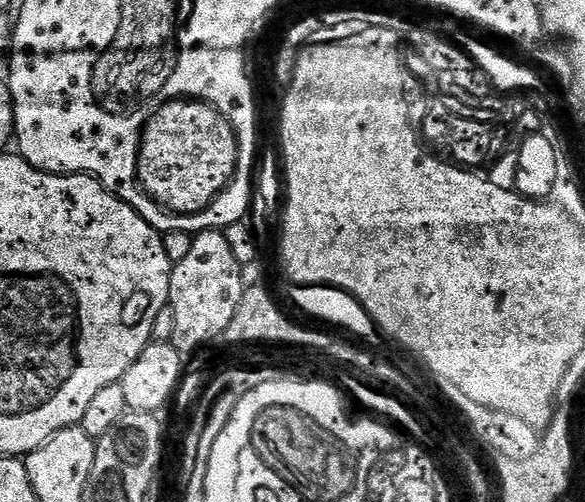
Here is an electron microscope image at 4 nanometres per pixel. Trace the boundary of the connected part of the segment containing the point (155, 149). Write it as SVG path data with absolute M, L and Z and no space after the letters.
M176 98L158 109L144 126L136 176L143 189L168 209L178 214L198 214L232 181L238 157L236 131L227 117L207 102Z

